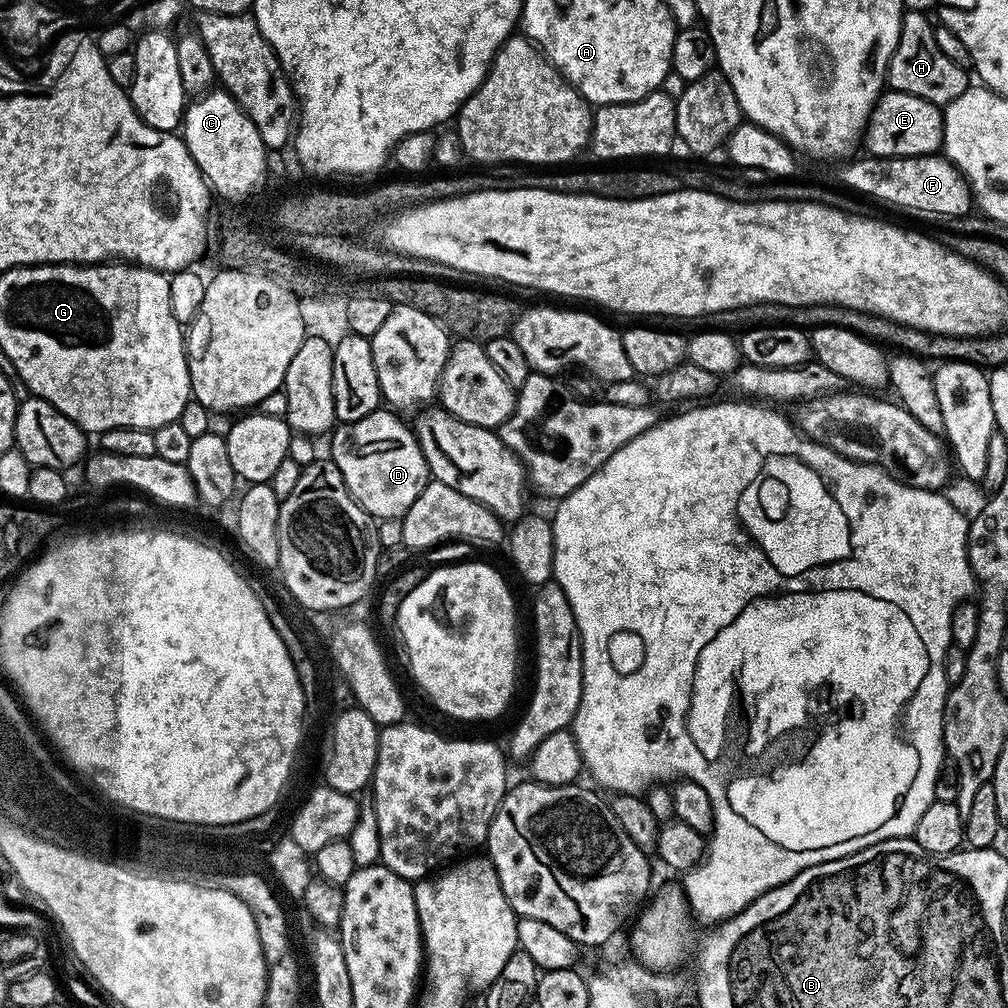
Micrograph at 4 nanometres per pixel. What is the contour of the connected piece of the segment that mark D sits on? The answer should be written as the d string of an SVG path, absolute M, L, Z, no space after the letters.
M377 410L358 422L340 424L330 436L330 459L338 466L348 493L377 521L403 518L430 482L428 463L415 431L395 415L399 416L392 410Z

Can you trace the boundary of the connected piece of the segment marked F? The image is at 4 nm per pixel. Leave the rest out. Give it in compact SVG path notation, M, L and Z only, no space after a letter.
M943 155L893 156L890 162L884 158L867 159L853 159L841 167L845 167L840 172L840 180L845 184L845 189L853 188L864 196L873 196L876 200L885 200L900 208L913 208L916 212L942 215L945 218L967 216L973 211L974 201L968 181Z

